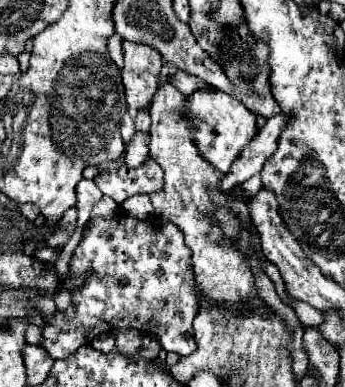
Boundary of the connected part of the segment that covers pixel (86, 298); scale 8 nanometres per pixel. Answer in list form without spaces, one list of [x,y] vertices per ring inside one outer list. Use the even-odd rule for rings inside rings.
[[[119,214],[113,218],[95,218],[91,220],[87,236],[75,248],[71,258],[73,276],[83,276],[85,270],[95,270],[97,274],[93,278],[87,278],[85,286],[73,292],[73,308],[45,318],[47,328],[43,330],[45,340],[41,346],[47,348],[53,358],[67,358],[79,346],[91,344],[95,336],[117,328],[137,328],[143,334],[151,334],[167,352],[177,352],[181,356],[189,356],[197,348],[191,324],[199,310],[199,302],[197,292],[193,290],[195,282],[191,270],[191,250],[185,246],[183,232],[177,226],[161,222],[157,218],[139,220],[127,214]]]

